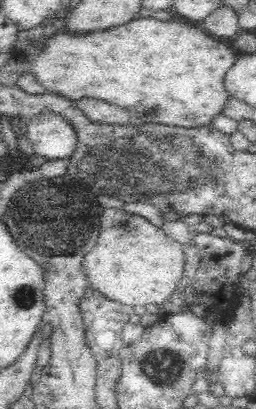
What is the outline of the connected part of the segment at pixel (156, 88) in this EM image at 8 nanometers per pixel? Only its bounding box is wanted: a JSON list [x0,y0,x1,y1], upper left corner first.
[22,17,239,128]

